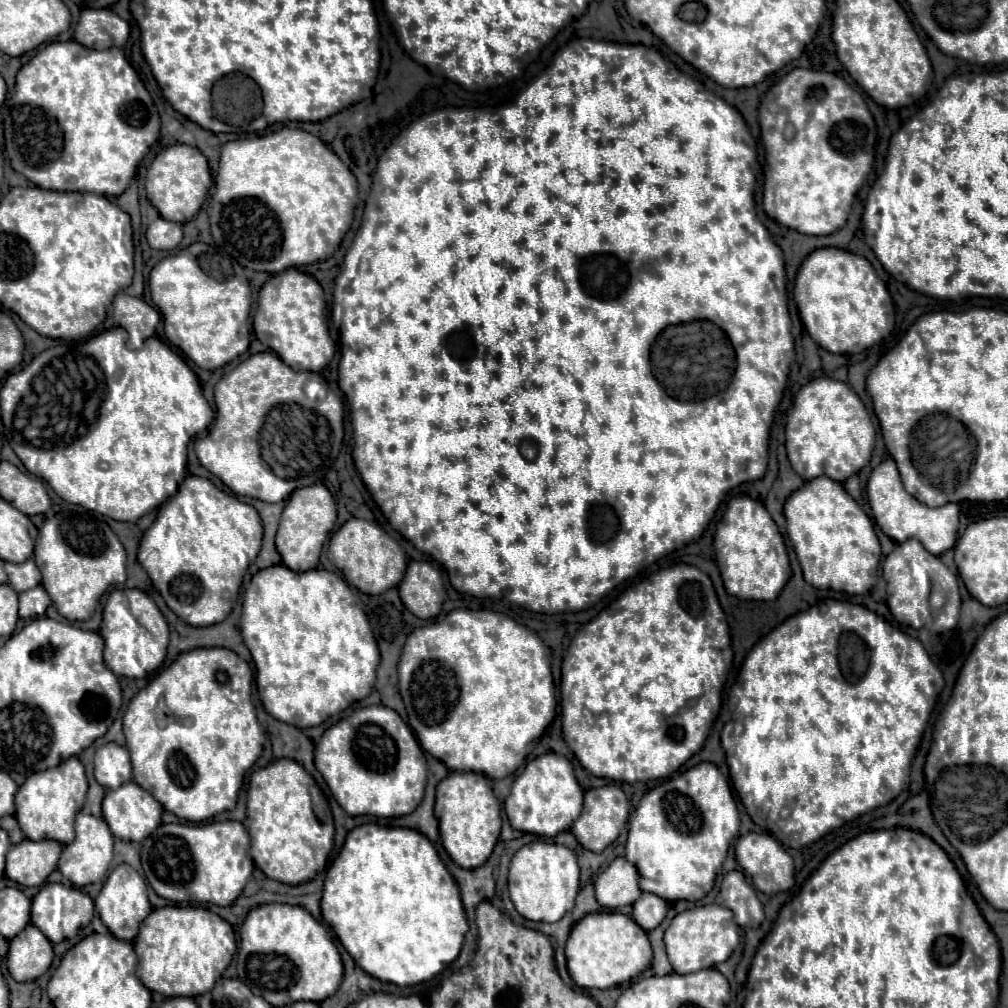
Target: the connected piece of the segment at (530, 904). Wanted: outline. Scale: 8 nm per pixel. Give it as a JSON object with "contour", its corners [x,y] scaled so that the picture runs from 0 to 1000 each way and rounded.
{"contour":[[[532,833],[528,837],[518,839],[508,849],[508,861],[504,867],[504,881],[506,891],[512,899],[512,903],[530,915],[552,915],[556,913],[563,903],[569,901],[569,891],[573,887],[575,875],[575,861],[571,855],[571,847],[556,837],[550,835],[538,835]]]}

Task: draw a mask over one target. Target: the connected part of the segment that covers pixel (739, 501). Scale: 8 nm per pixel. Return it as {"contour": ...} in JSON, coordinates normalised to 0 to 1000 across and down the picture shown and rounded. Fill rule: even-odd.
{"contour":[[[744,492],[726,494],[708,530],[710,560],[720,587],[736,595],[768,595],[784,573],[784,560],[778,534],[756,498]]]}

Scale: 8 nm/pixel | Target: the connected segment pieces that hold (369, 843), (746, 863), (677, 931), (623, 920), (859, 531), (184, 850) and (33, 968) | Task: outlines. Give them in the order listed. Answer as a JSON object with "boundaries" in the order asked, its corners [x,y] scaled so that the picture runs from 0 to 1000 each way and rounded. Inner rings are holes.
{"boundaries":[[[[371,815],[353,819],[343,829],[341,841],[325,861],[321,877],[317,895],[319,909],[363,966],[393,978],[411,978],[437,966],[456,946],[464,923],[456,883],[433,841],[419,825],[411,821],[375,819]]],[[[744,825],[740,829],[734,829],[730,839],[730,853],[738,861],[738,865],[744,869],[746,877],[758,885],[758,887],[770,887],[774,883],[782,883],[788,879],[788,855],[782,849],[782,845],[776,841],[774,835],[770,835],[764,827],[756,825]]],[[[712,897],[690,899],[671,907],[663,923],[659,925],[661,944],[669,964],[673,966],[690,964],[694,960],[706,960],[708,956],[718,954],[732,938],[732,933],[734,929],[732,929],[732,919],[726,911],[726,903]]],[[[615,905],[581,907],[569,921],[562,937],[562,952],[567,972],[575,980],[601,982],[631,970],[647,954],[647,938],[641,925]]],[[[821,472],[798,478],[796,484],[782,492],[778,512],[782,534],[804,581],[859,589],[871,577],[875,548],[867,520],[833,478],[821,476]]],[[[240,815],[159,817],[141,835],[141,861],[157,889],[173,895],[208,895],[228,899],[248,871],[252,857],[246,849],[248,831]]],[[[28,917],[16,931],[10,933],[6,958],[16,974],[36,972],[52,958],[52,952],[52,935],[34,917]]]]}

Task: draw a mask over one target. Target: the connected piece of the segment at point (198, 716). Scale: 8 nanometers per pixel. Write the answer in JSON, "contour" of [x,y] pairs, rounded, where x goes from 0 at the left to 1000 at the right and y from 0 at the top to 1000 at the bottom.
{"contour":[[[194,643],[179,647],[145,683],[141,683],[123,708],[125,742],[131,750],[133,776],[151,786],[159,798],[187,815],[202,815],[222,804],[230,804],[236,794],[242,768],[260,748],[262,726],[248,696],[250,665],[244,655],[226,643]]]}

